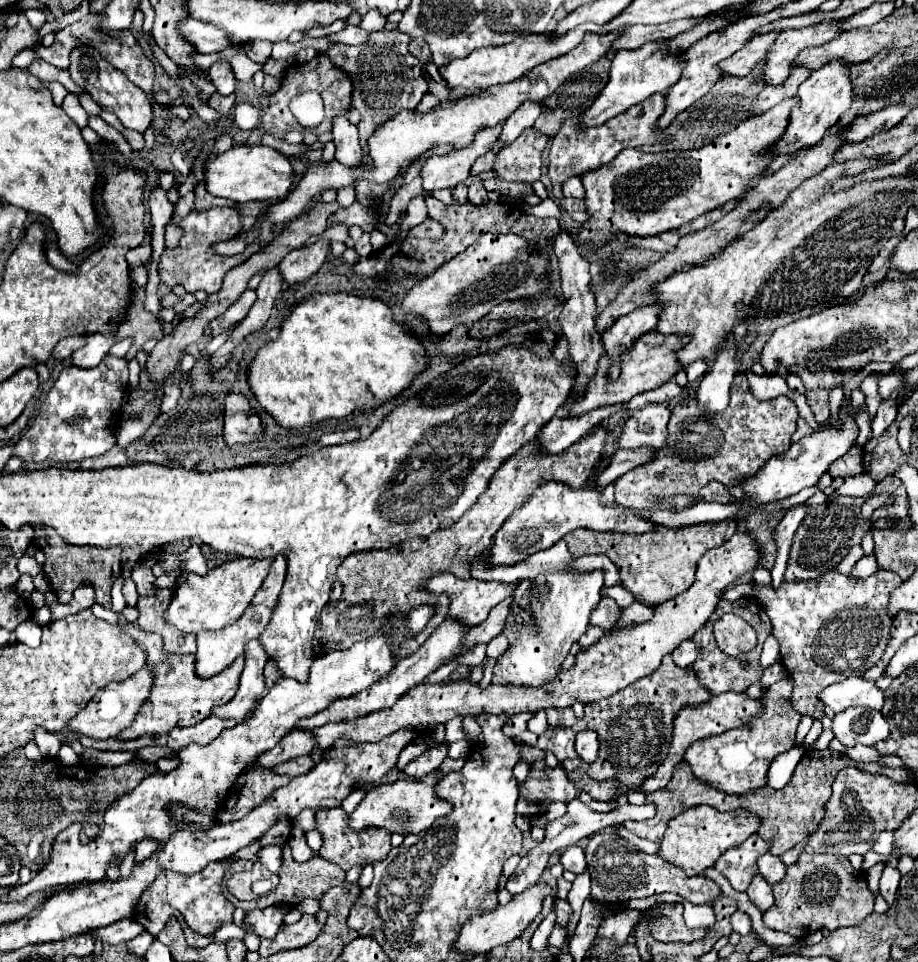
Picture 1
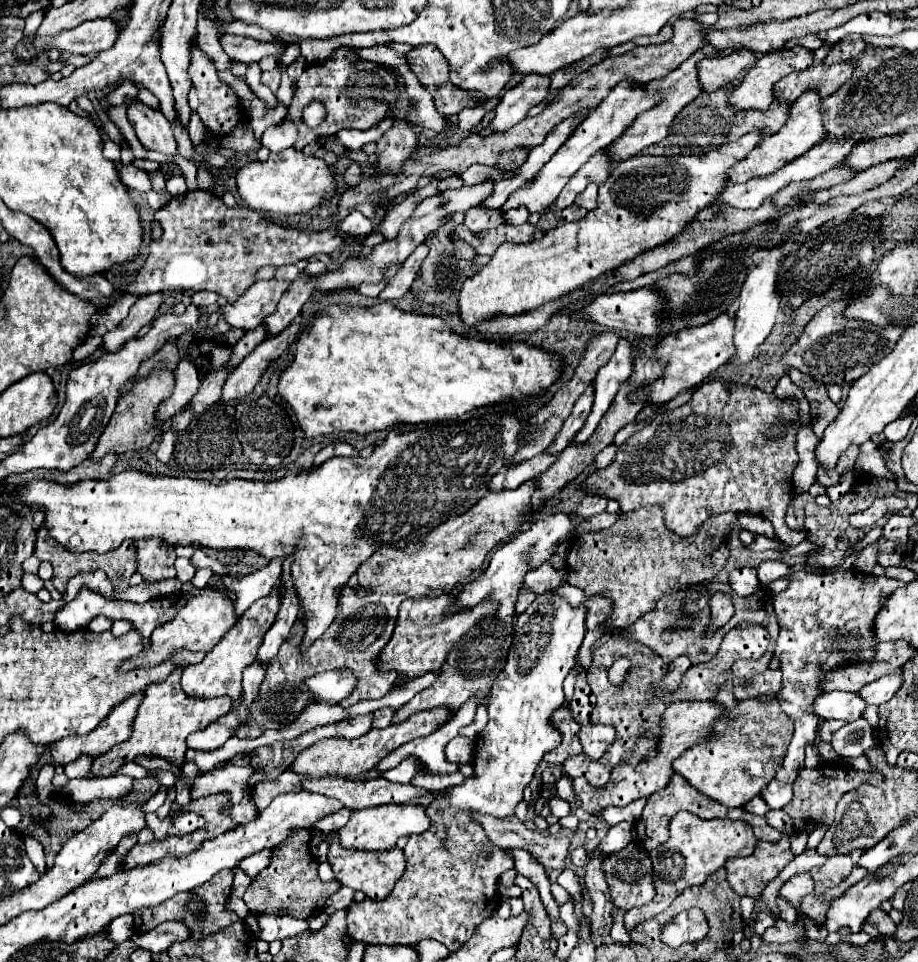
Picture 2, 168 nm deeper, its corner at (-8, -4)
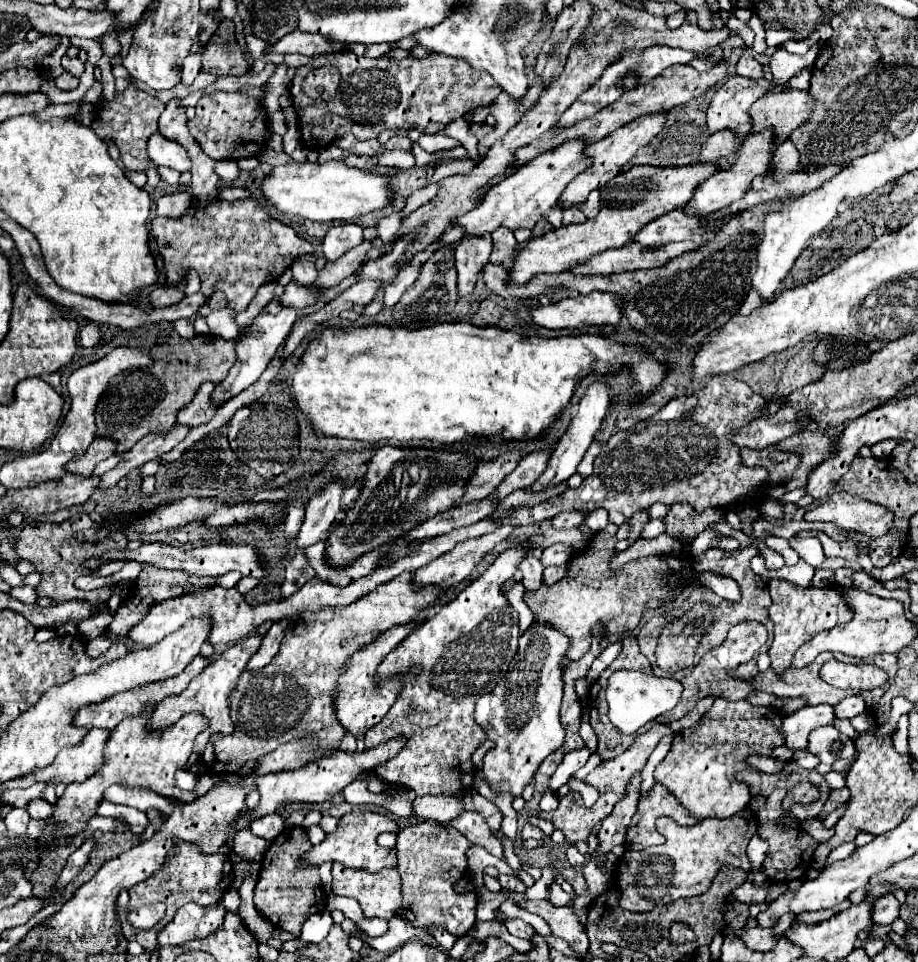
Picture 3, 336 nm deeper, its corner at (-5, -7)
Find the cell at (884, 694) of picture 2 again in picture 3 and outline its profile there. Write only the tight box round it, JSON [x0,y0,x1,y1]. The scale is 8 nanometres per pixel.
[833,695,867,719]

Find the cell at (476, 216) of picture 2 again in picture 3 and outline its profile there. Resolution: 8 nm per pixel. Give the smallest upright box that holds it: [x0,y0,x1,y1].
[455,235,491,297]

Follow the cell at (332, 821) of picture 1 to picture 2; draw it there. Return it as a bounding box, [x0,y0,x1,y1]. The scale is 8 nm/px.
[328,832,406,900]

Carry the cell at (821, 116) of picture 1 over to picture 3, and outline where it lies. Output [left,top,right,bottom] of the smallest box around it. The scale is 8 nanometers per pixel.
[681,129,773,217]

